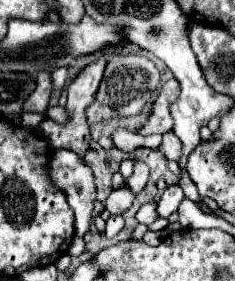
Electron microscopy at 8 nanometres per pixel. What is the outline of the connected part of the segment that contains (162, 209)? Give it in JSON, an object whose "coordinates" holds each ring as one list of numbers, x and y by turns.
{"coordinates":[[179,186,165,188,161,198,157,200,157,216,159,218,169,218,177,210,181,200,183,200,183,190]]}

